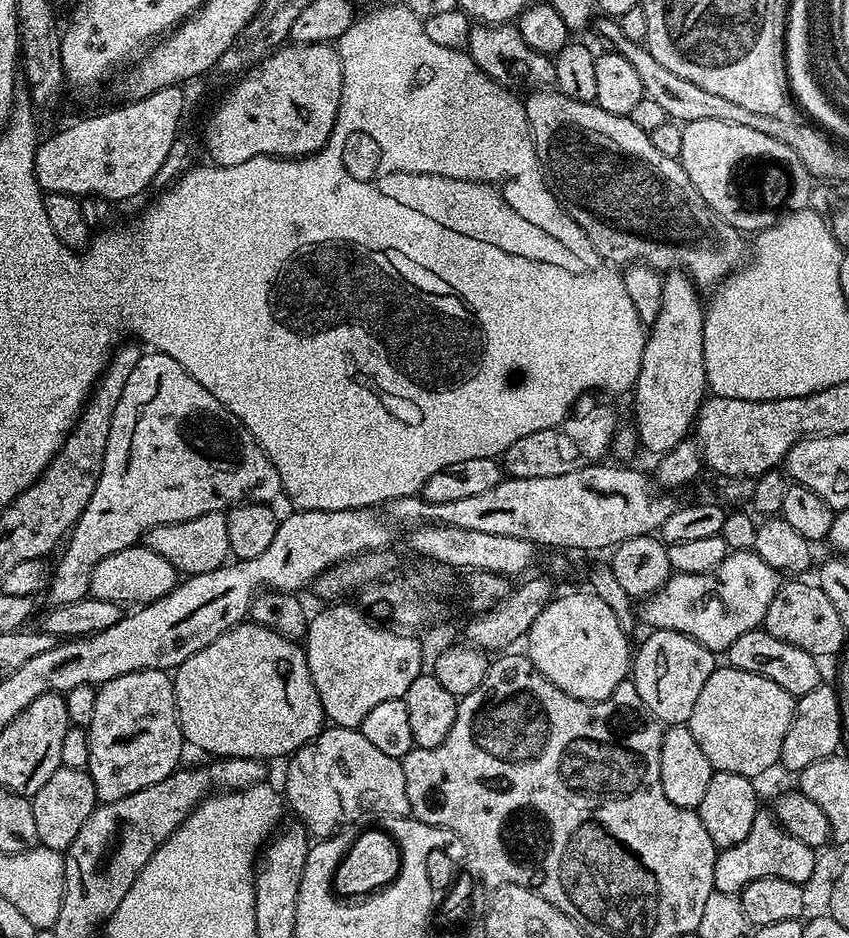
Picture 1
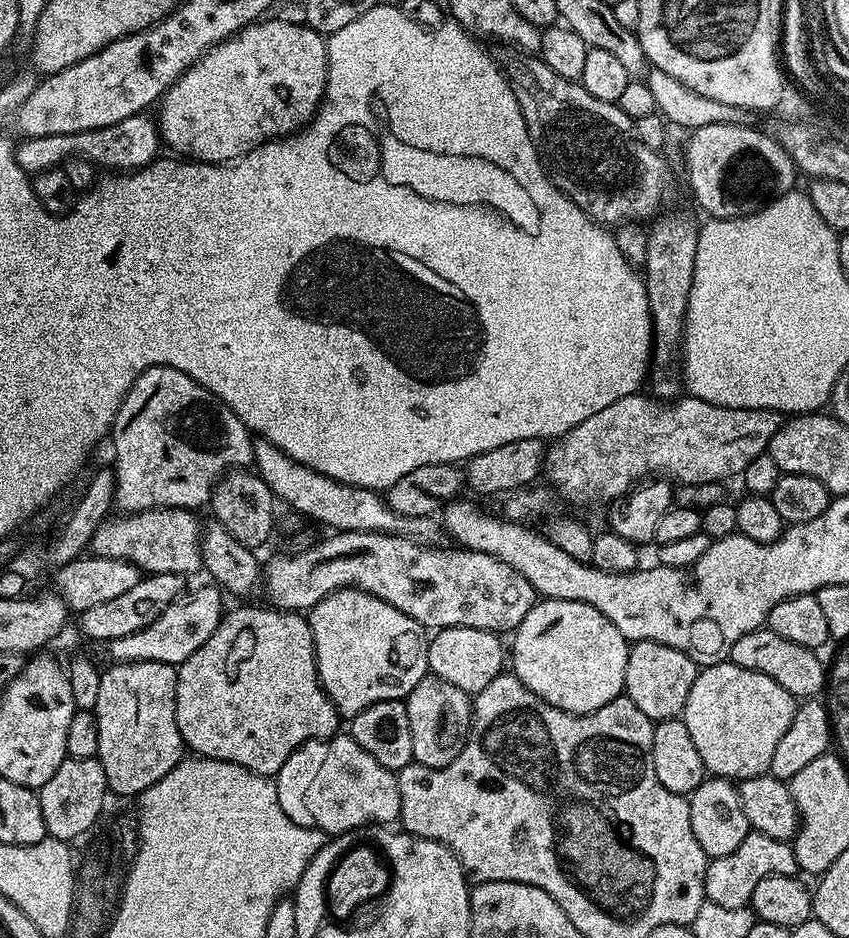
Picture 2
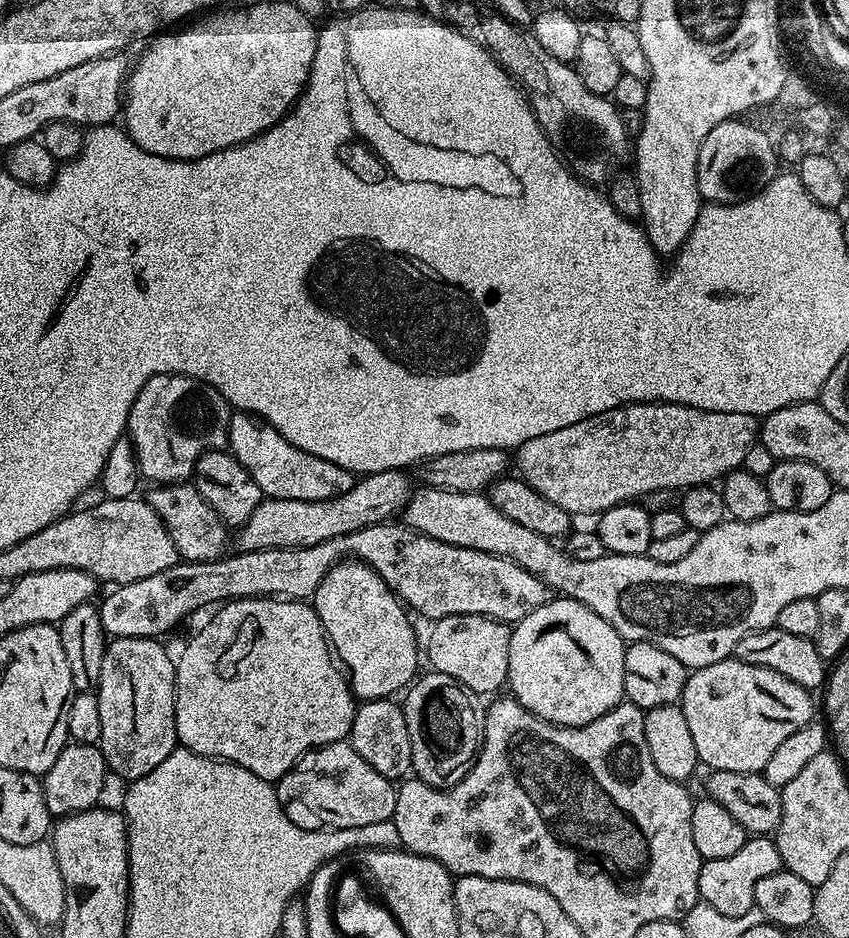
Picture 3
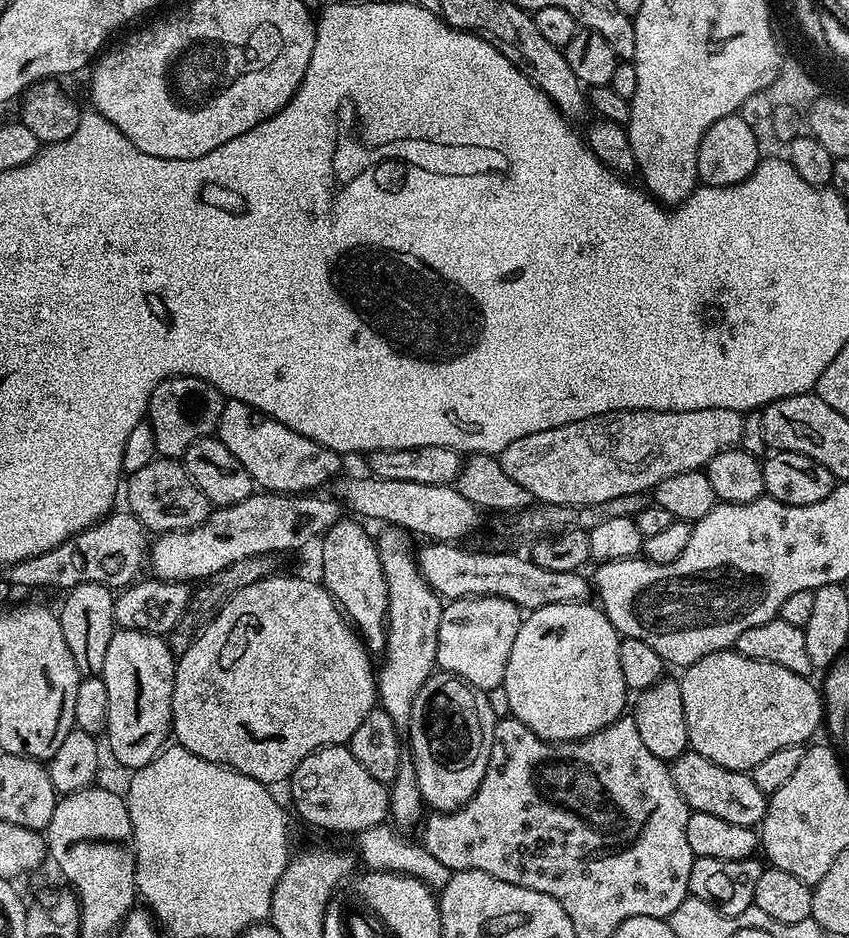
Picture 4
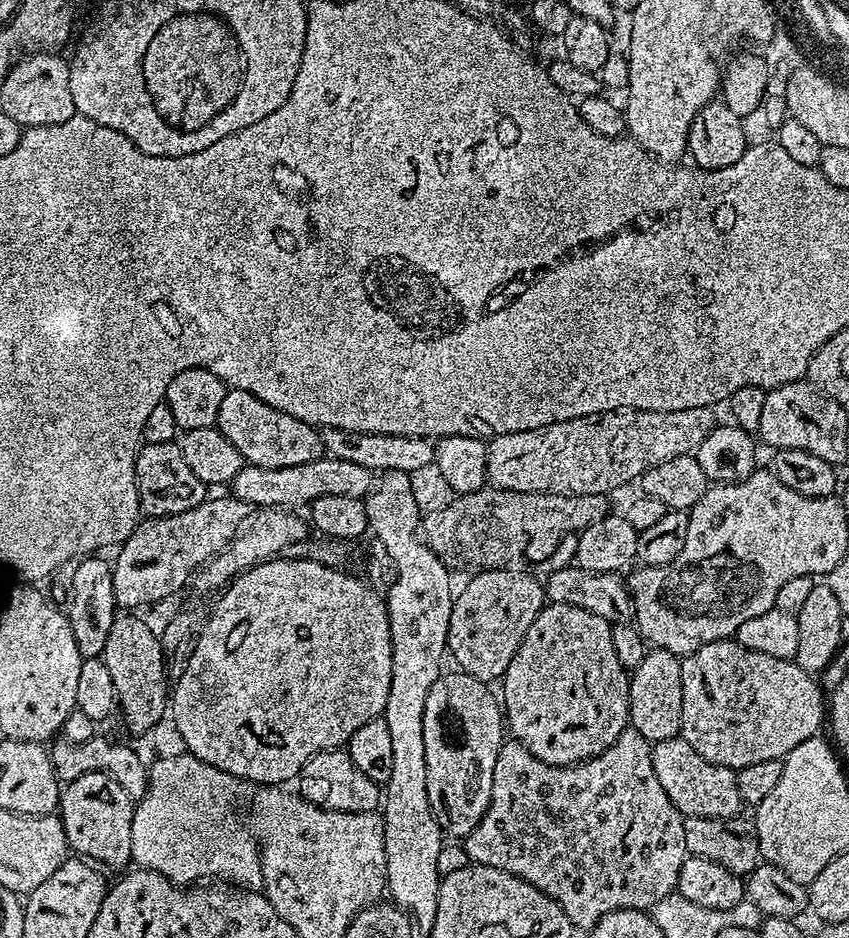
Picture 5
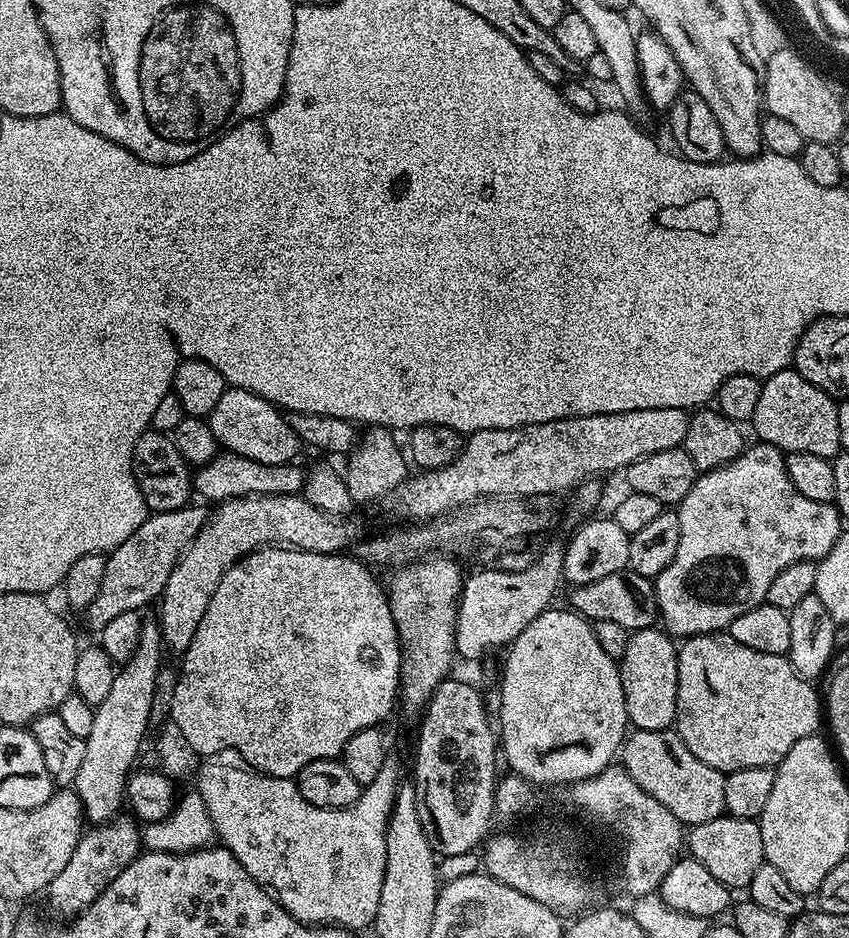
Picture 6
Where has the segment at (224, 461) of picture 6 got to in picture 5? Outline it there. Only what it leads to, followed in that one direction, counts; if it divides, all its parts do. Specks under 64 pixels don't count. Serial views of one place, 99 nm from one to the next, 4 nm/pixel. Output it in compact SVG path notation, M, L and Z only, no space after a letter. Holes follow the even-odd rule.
M321 454L317 460L304 462L302 466L286 466L282 470L270 470L262 466L254 466L245 463L242 470L238 470L238 474L234 474L230 485L230 495L238 498L242 502L246 502L253 509L262 508L282 508L285 510L301 510L307 509L318 498L323 496L341 496L342 498L361 499L368 495L374 487L373 473L368 472L362 466L354 466L354 462L342 462L342 458L330 458Z

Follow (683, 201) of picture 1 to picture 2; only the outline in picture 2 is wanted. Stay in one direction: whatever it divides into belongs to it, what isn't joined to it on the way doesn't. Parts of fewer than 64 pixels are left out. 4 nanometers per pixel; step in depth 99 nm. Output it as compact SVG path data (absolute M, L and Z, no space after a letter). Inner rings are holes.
M507 46L499 51L499 63L508 85L514 90L514 98L518 98L530 138L553 184L560 191L566 193L591 220L605 226L617 226L625 221L644 222L663 209L660 207L664 204L664 195L672 184L668 164L659 151L644 146L635 135L630 134L634 122L621 110L619 103L611 104L602 102L602 98L594 98L594 94L587 92L583 84L554 74L554 70L550 70L539 55Z

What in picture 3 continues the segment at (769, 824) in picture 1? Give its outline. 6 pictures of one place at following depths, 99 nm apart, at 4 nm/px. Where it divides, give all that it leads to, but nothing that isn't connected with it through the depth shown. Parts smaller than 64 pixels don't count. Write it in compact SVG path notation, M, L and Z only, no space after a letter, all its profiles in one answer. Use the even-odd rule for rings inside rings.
M768 834L753 835L744 843L742 850L730 854L730 858L714 858L701 863L698 874L700 900L729 918L738 918L738 914L746 914L755 905L754 886L758 886L766 874L774 874L781 868L775 839Z

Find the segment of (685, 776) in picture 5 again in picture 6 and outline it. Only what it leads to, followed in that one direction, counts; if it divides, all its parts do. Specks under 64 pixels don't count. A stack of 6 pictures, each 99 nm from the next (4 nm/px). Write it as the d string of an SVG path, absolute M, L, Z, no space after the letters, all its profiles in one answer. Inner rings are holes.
M638 728L629 731L622 745L622 767L638 786L642 786L642 790L646 790L646 794L650 794L650 798L658 798L680 824L691 826L725 815L725 773L714 766L706 766L702 758L694 758L686 742L682 742L674 730L663 732Z

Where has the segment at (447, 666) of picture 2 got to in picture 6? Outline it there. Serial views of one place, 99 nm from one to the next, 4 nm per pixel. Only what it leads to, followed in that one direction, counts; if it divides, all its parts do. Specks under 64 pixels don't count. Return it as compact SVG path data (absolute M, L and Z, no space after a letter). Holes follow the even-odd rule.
M550 545L537 555L530 570L495 575L469 575L460 590L460 607L456 609L456 652L468 660L480 660L495 648L507 649L534 618L548 611L564 580L564 548Z

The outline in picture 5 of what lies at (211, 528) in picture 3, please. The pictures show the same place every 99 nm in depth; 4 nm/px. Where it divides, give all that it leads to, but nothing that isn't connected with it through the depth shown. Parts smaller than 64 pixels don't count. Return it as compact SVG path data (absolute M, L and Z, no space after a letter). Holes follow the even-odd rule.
M176 442L144 444L136 454L136 485L141 513L149 516L182 514L182 510L194 510L206 499L206 486L186 466L182 450Z

